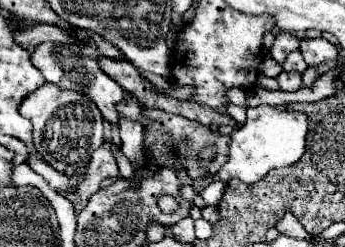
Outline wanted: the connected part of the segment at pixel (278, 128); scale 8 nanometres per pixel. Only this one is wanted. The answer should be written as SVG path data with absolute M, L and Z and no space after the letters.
M259 105L247 109L247 121L241 129L231 133L229 161L221 167L217 177L227 183L227 179L241 179L243 183L257 183L271 169L281 169L293 165L305 153L307 137L307 115L281 107Z

